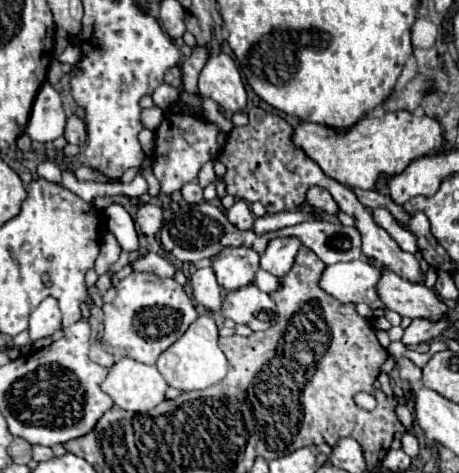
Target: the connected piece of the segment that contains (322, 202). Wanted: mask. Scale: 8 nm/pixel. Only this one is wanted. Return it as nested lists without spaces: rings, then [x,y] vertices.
[[[314,186],[314,188],[308,190],[306,202],[308,202],[312,208],[322,210],[322,212],[326,212],[326,214],[338,214],[338,212],[340,212],[340,208],[338,208],[338,204],[334,202],[332,194],[330,194],[328,190],[324,190],[324,188],[318,188],[318,186]]]

